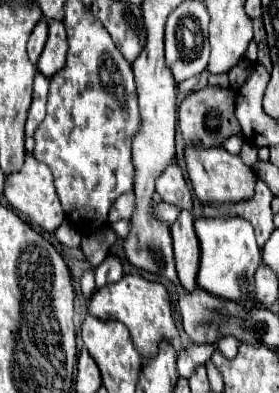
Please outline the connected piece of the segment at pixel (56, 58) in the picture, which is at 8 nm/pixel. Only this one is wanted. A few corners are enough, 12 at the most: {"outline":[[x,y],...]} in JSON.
{"outline":[[60,21],[48,23],[48,41],[38,61],[44,77],[64,69],[68,41]]}

